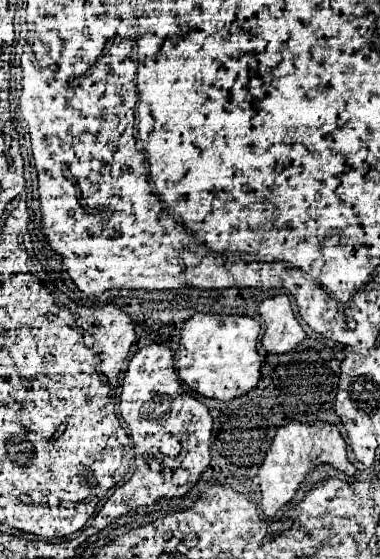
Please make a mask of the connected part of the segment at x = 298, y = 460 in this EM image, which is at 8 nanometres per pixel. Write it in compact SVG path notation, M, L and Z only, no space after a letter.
M290 422L288 426L282 426L276 430L276 436L272 440L270 452L264 458L264 464L260 466L258 480L260 480L260 490L262 490L262 510L268 518L272 518L282 506L286 506L300 484L304 482L306 474L318 466L318 464L330 464L336 470L344 472L346 476L354 476L356 468L354 464L346 458L346 442L340 436L338 426L320 422L316 426L300 424L300 422Z

